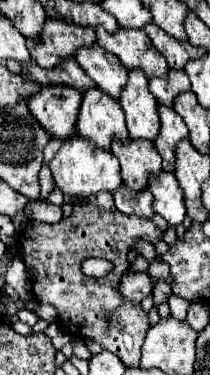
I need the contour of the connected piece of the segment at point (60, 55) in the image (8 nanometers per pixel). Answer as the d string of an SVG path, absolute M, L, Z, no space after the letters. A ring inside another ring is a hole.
M46 19L38 41L26 41L32 59L44 67L54 69L66 59L74 59L80 47L92 47L96 43L96 31L90 27L76 27L66 21Z

